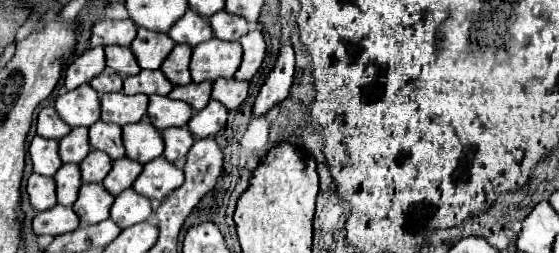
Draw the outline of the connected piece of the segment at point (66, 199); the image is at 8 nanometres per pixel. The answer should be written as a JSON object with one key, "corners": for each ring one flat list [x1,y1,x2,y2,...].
{"corners":[[64,164,56,176,56,188,58,188,58,204,72,206,78,198,78,190,82,186,80,178,80,166,78,164]]}

